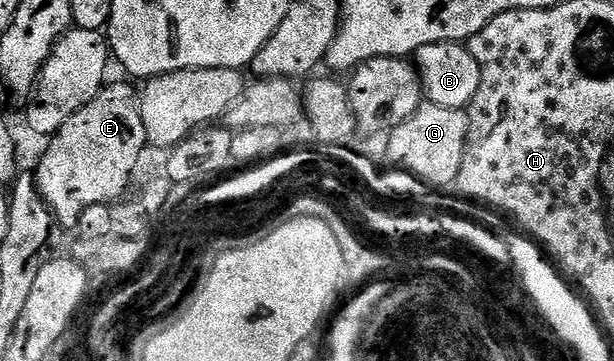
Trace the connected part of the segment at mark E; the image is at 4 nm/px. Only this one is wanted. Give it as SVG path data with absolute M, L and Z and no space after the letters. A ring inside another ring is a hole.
M126 80L115 81L104 84L103 90L73 119L68 119L65 127L57 131L46 142L47 150L43 153L43 158L39 161L39 166L33 169L35 175L35 186L39 188L39 194L43 201L51 209L51 214L60 226L75 227L81 215L89 207L98 204L110 206L118 202L124 196L123 192L127 189L127 184L131 181L131 176L135 173L135 168L139 165L139 156L143 149L148 148L147 136L145 135L145 123L141 119L141 107L139 106L139 93Z

